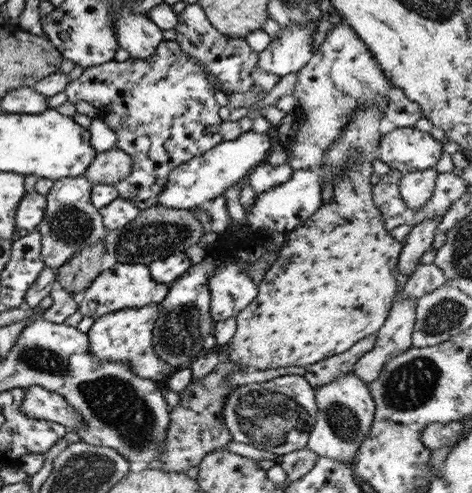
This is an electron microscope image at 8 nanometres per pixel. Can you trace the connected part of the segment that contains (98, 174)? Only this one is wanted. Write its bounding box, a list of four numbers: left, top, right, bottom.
[83,149,133,185]

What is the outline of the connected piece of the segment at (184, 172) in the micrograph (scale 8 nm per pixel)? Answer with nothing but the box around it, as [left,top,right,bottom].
[157,130,273,210]

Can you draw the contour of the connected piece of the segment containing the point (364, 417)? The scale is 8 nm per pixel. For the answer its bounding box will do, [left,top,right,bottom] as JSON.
[307,370,375,464]

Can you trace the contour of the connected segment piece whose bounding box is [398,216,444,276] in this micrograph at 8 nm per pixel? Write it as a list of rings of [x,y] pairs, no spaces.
[[[443,216],[439,218],[430,218],[426,222],[412,227],[400,252],[400,260],[398,260],[398,269],[401,276],[412,276],[416,265],[420,262],[421,256],[430,249],[436,230],[443,220]]]

